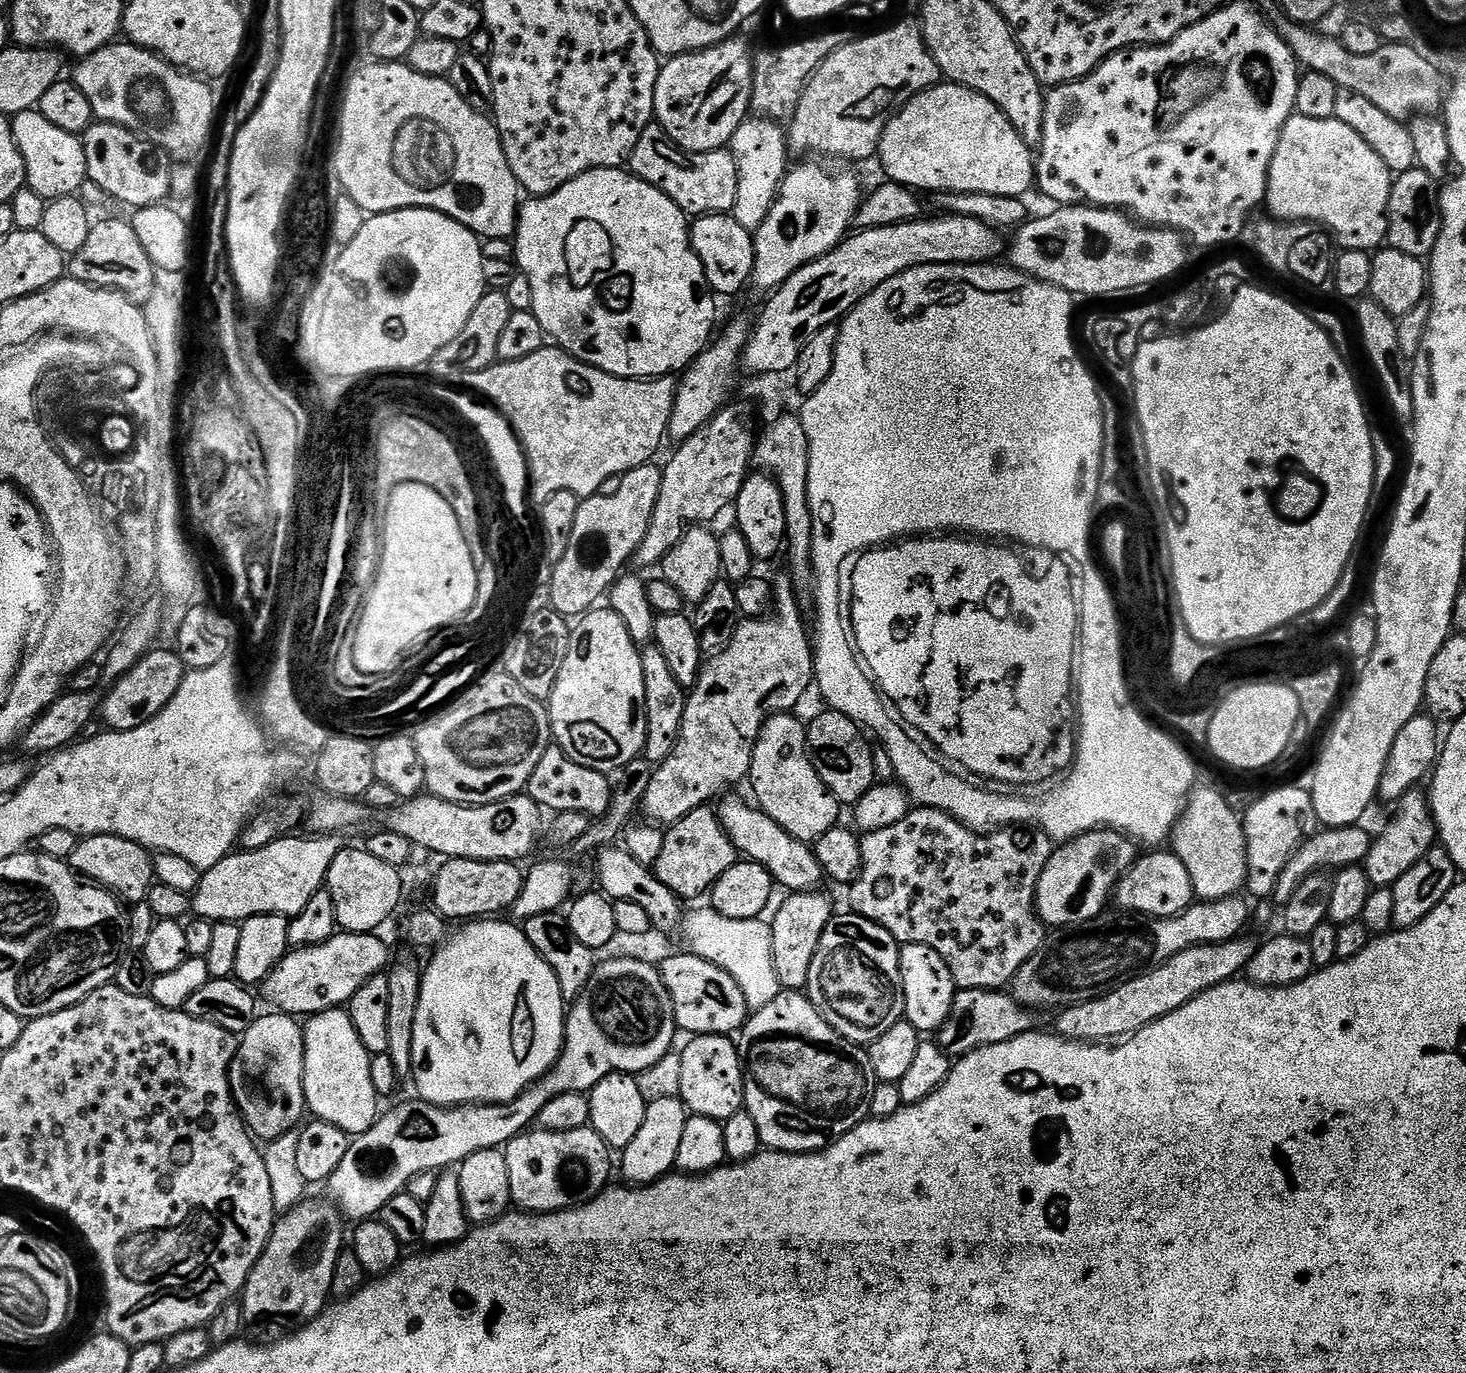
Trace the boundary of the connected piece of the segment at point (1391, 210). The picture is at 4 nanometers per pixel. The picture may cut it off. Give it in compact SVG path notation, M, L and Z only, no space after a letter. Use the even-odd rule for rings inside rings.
M1415 167L1399 173L1392 181L1390 202L1388 203L1387 247L1402 250L1421 258L1431 257L1440 237L1440 188L1426 170Z

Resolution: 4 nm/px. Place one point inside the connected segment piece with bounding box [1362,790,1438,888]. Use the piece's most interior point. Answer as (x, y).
(1412, 834)

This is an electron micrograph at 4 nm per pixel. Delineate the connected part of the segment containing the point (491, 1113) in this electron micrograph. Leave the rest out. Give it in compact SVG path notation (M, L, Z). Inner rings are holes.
M620 956L617 960L601 959L597 963L590 982L567 1009L564 1021L564 1049L554 1067L510 1104L462 1104L455 1108L439 1108L437 1104L428 1104L422 1099L412 1098L409 1104L400 1104L383 1113L361 1136L355 1137L346 1150L346 1158L338 1165L338 1170L326 1182L327 1195L335 1204L341 1217L348 1222L363 1222L379 1217L382 1206L390 1202L399 1192L405 1191L414 1174L423 1172L439 1173L441 1170L459 1166L470 1154L478 1150L491 1148L503 1149L516 1136L525 1131L535 1121L536 1115L558 1094L571 1092L591 1092L602 1078L615 1072L639 1074L650 1070L664 1055L673 1051L672 1044L678 1037L674 1006L666 990L659 967L655 963L635 960L632 956Z

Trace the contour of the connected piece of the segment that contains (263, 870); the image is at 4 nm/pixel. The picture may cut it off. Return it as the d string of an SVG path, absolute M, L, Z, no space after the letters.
M289 834L281 836L280 839L262 846L258 850L234 850L218 866L214 866L209 872L201 875L196 891L191 893L190 908L199 919L211 920L231 920L233 922L243 922L254 918L258 914L278 914L293 918L302 914L307 903L320 889L325 887L328 871L338 858L338 854L343 852L346 844L340 841L341 837L336 834L312 834L300 836L301 834Z

